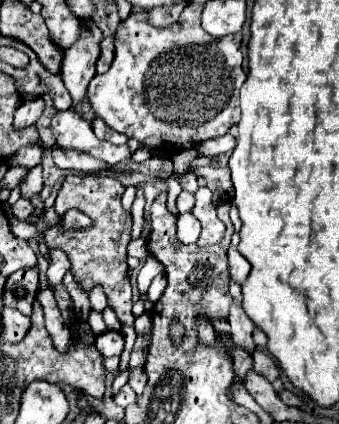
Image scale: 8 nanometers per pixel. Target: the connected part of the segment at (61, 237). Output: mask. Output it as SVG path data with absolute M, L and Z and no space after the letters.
M69 174L57 194L55 212L59 218L71 208L87 214L93 224L83 230L63 230L61 224L45 228L45 242L49 248L63 250L73 266L73 276L85 292L91 292L97 284L103 286L107 296L107 306L115 310L117 318L125 326L133 326L135 318L131 314L131 284L127 278L127 244L131 242L131 214L121 206L121 194L125 186L117 178L109 176L87 176L87 174Z

